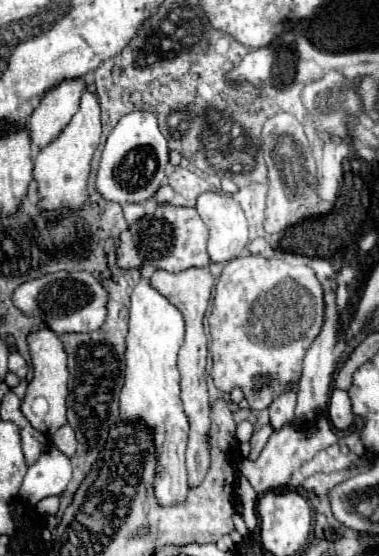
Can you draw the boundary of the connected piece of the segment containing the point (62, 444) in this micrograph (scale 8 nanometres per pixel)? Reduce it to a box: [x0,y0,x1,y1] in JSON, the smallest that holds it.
[52,425,76,457]

